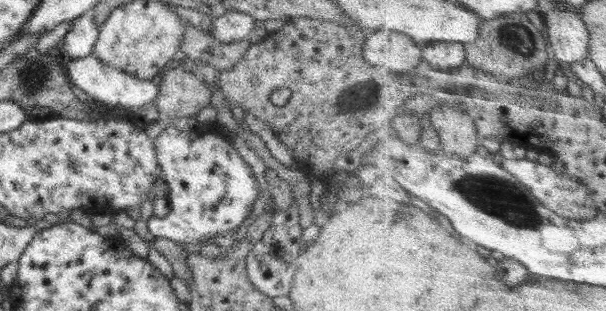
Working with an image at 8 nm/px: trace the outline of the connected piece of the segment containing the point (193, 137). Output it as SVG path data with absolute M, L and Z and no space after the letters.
M173 124L163 128L161 133L153 140L155 144L155 150L157 150L156 158L157 164L159 164L159 170L161 170L161 177L164 179L167 187L169 187L167 199L169 201L169 206L171 207L171 212L161 219L158 219L154 216L148 220L147 224L151 234L153 234L155 237L167 238L175 242L189 242L189 244L199 244L204 242L207 243L207 240L211 240L211 238L217 238L217 236L221 236L221 234L233 232L235 228L239 228L239 226L243 224L243 220L249 216L249 212L251 212L251 208L253 208L253 204L255 204L255 200L257 200L257 196L259 196L259 185L255 179L255 176L253 175L253 171L251 171L251 167L249 167L247 162L243 160L243 158L239 155L239 153L237 153L233 146L224 144L222 137L215 135L215 132L211 134L211 128L199 128L199 132L195 132L194 129L185 131L178 130L176 127L173 127Z

